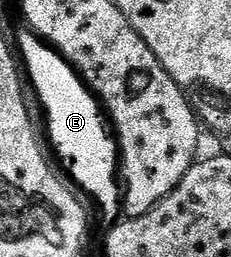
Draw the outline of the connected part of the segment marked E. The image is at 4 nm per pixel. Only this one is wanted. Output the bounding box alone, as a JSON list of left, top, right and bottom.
[32,53,122,219]

